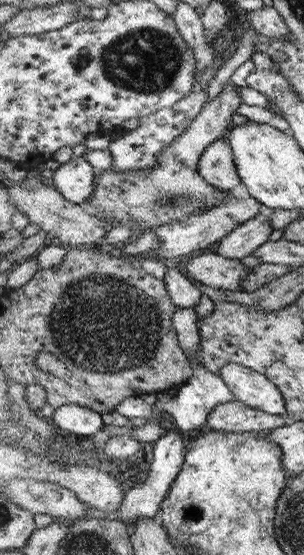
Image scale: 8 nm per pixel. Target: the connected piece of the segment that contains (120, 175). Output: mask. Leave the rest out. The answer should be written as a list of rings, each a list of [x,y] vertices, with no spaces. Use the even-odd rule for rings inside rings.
[[[229,81],[217,98],[202,108],[191,128],[164,150],[160,165],[140,171],[117,171],[111,168],[98,175],[95,194],[89,200],[98,209],[98,217],[107,222],[138,222],[142,226],[158,229],[222,204],[232,194],[211,186],[199,174],[198,164],[203,151],[210,144],[226,137],[226,128],[232,122],[231,115],[235,114],[241,102],[243,99],[237,92],[236,84]]]

